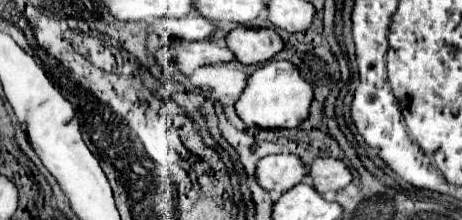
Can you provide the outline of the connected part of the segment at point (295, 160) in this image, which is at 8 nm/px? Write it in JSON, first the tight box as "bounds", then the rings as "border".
{"bounds":[257,153,307,193],"border":[[[291,153],[267,155],[257,163],[259,185],[271,193],[285,193],[307,177],[307,163]]]}

